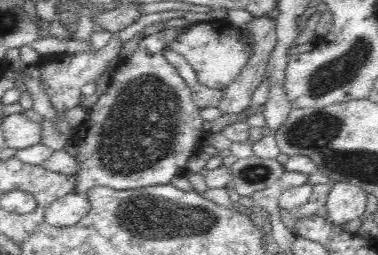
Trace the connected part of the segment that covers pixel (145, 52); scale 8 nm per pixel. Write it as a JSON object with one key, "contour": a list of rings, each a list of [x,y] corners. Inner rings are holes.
{"contour":[[[191,23],[165,28],[142,39],[131,56],[119,64],[113,79],[105,91],[91,106],[87,107],[87,119],[79,125],[73,143],[77,146],[77,160],[80,168],[76,175],[74,189],[56,199],[44,209],[44,217],[55,226],[75,225],[90,208],[89,192],[96,187],[110,187],[115,191],[127,191],[169,184],[177,175],[186,173],[185,163],[197,153],[195,143],[203,138],[203,119],[193,101],[190,85],[179,75],[176,68],[165,58],[164,49]]]}

